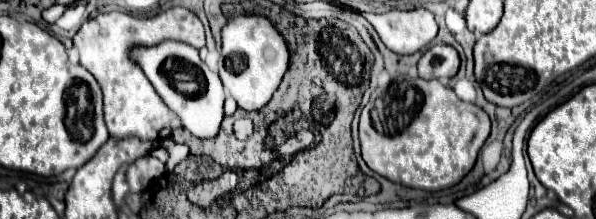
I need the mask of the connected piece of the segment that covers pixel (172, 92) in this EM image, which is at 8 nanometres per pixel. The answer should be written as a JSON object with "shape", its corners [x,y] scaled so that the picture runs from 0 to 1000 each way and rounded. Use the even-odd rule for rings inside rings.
{"shape":[[[275,187],[258,215],[225,224],[221,260],[232,297],[242,306],[242,333],[258,388],[262,425],[272,443],[279,489],[299,525],[309,589],[336,635],[352,635],[366,616],[369,562],[376,543],[379,425],[366,333],[349,315],[349,297],[336,269],[329,215],[302,187]]]}

